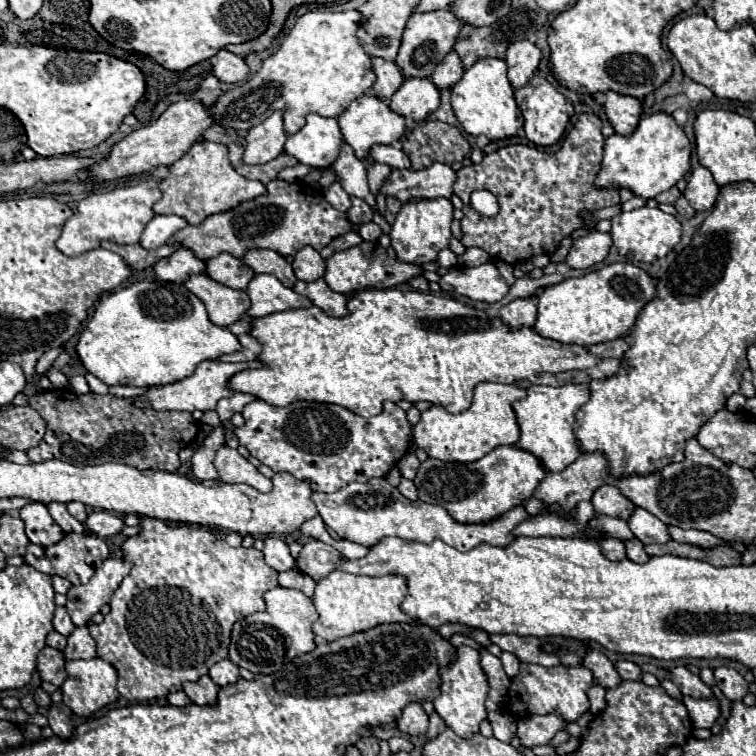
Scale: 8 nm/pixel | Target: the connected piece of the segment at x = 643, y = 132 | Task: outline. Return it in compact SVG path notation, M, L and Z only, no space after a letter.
M656 112L656 114L650 114L650 116L642 116L634 134L630 134L630 136L612 134L604 140L604 156L602 156L600 172L596 174L594 186L596 188L626 188L634 196L656 198L660 192L672 188L680 178L686 176L686 172L690 170L690 152L692 152L692 146L686 138L684 130L674 122L674 118L670 114Z

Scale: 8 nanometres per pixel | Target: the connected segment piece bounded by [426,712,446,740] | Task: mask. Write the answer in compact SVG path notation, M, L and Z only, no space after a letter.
M434 712L432 716L430 716L430 726L428 726L428 734L426 734L426 738L428 740L434 740L440 732L444 732L446 730L446 724L444 724L444 720Z

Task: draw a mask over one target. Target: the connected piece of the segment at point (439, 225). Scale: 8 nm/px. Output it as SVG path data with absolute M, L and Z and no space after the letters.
M434 198L434 200L412 200L402 206L402 210L396 216L396 222L390 232L392 248L396 250L396 256L400 262L410 264L426 264L436 260L438 252L448 248L448 242L452 238L450 224L452 224L454 208L448 198Z

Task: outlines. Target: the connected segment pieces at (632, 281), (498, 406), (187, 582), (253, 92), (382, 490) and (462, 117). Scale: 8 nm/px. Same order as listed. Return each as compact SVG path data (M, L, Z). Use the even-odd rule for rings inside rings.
M608 264L580 278L568 278L538 294L538 318L534 330L542 338L564 344L592 346L622 338L634 326L640 310L656 296L652 278L634 264Z
M482 382L474 388L472 406L460 414L452 414L442 406L432 406L422 412L420 422L414 426L414 444L430 458L442 462L476 462L498 446L514 444L518 440L518 424L514 424L512 402L526 398L526 390L514 384Z
M140 516L140 532L136 536L130 536L122 542L120 550L122 550L122 558L132 566L130 574L122 580L122 584L118 586L118 590L112 594L112 600L110 600L110 614L104 616L104 622L102 624L88 624L88 632L90 636L96 640L96 656L106 660L108 664L112 664L118 672L118 692L122 698L126 700L134 700L134 702L150 702L150 700L164 700L168 692L176 692L182 688L182 684L186 680L198 680L198 676L204 676L208 674L210 666L216 664L218 660L224 660L228 658L228 644L230 644L230 630L232 630L232 624L254 614L254 612L262 612L264 606L264 592L278 586L278 572L274 572L274 568L270 568L266 562L264 562L264 556L260 550L256 548L244 548L244 546L238 546L238 548L232 548L226 544L226 540L218 540L210 530L202 528L202 526L188 526L188 524L182 524L182 526L168 526L164 520L158 520L158 518L148 518L148 516ZM124 606L128 608L128 616L124 616Z
M314 10L300 16L282 42L280 50L262 62L258 74L254 74L242 86L224 92L210 108L214 124L222 124L226 130L250 130L258 126L270 112L284 112L284 132L296 134L304 126L304 118L314 112L320 116L340 116L352 100L366 94L374 84L374 72L370 72L370 56L362 52L356 30L360 16L356 10L326 12Z
M386 478L368 480L368 482L352 482L332 494L314 492L312 500L318 508L318 514L322 516L324 524L330 530L334 530L340 538L346 538L362 546L374 546L380 538L386 538L386 536L396 536L406 542L432 542L440 538L442 542L458 550L470 550L478 546L480 542L502 546L514 540L512 536L514 524L520 524L522 520L530 518L530 514L524 508L516 506L508 510L502 518L490 524L460 524L454 518L450 518L450 514L442 506L426 504L420 500L416 502L406 500L394 486L386 482Z
M482 58L464 72L460 82L452 88L452 110L468 134L486 136L488 140L510 138L524 124L514 100L514 88L506 78L506 62L498 58Z

